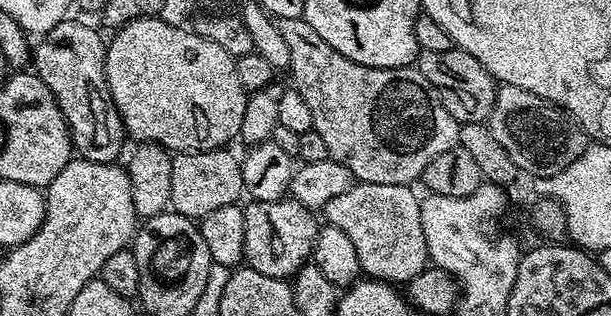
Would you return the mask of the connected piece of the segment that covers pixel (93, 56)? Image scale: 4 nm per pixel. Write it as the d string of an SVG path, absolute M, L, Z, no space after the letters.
M66 18L42 35L31 52L32 67L47 90L51 90L69 127L76 155L100 164L114 163L127 141L125 127L107 86L106 47L103 36L101 40L100 34L91 25Z

